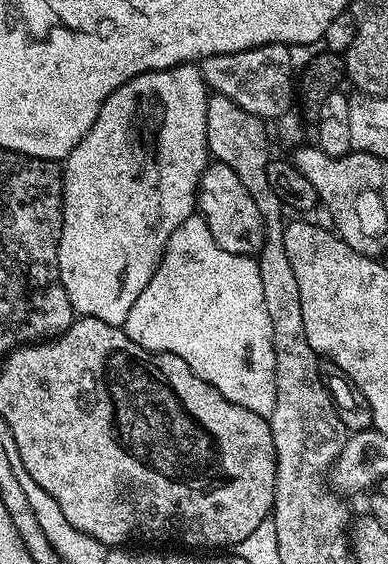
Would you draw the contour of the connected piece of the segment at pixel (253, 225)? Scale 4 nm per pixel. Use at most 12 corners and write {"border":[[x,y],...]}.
{"border":[[212,160],[197,213],[225,251],[255,255],[263,216],[233,167]]}

